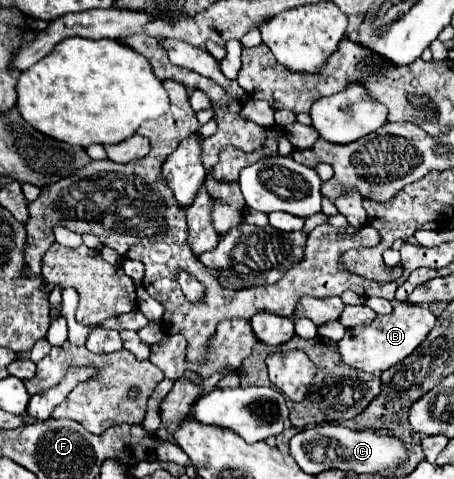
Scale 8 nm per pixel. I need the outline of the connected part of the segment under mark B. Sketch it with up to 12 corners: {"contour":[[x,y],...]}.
{"contour":[[396,303],[390,315],[346,329],[342,359],[382,373],[408,357],[436,315]]}

